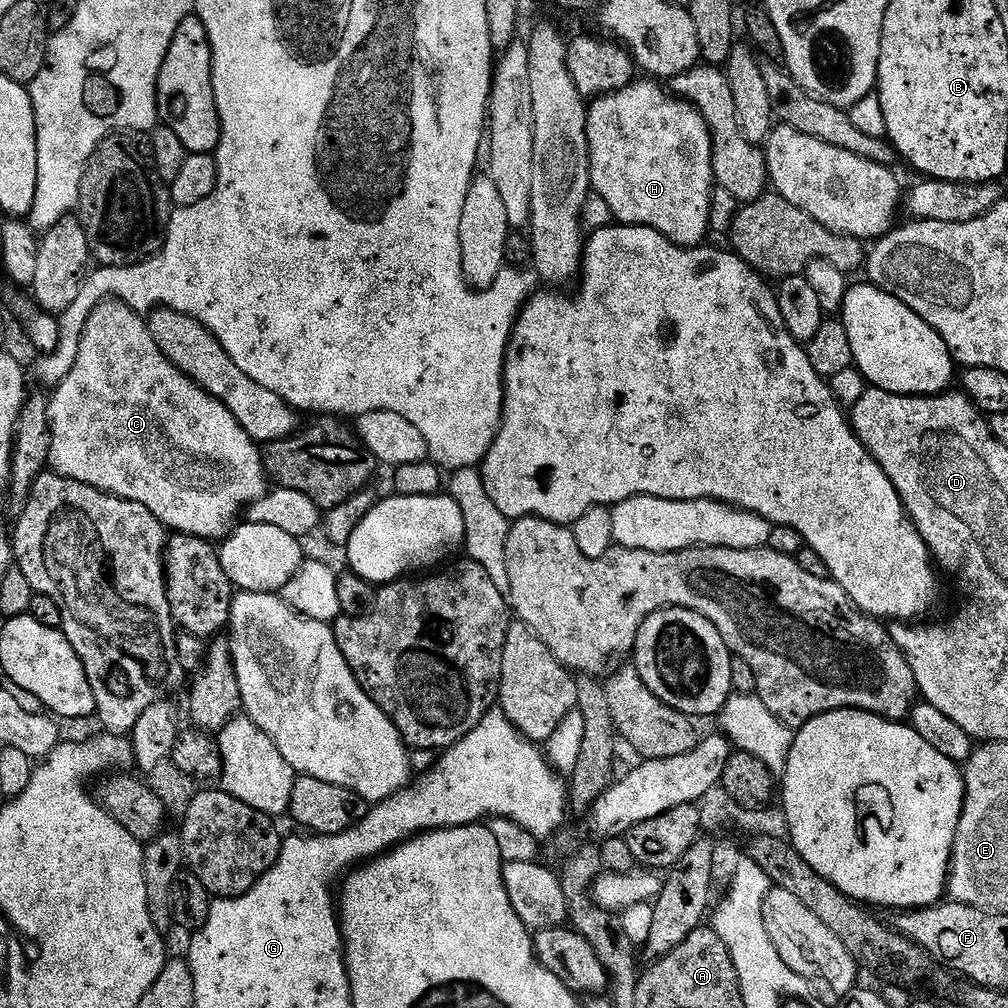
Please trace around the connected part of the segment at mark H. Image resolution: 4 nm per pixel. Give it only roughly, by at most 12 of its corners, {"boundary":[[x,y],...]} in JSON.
{"boundary":[[644,78],[587,105],[613,221],[710,232],[712,135]]}

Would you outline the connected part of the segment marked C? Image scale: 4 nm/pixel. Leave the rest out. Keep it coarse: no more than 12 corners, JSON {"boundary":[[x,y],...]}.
{"boundary":[[109,298],[48,400],[51,471],[213,542],[261,445]]}

